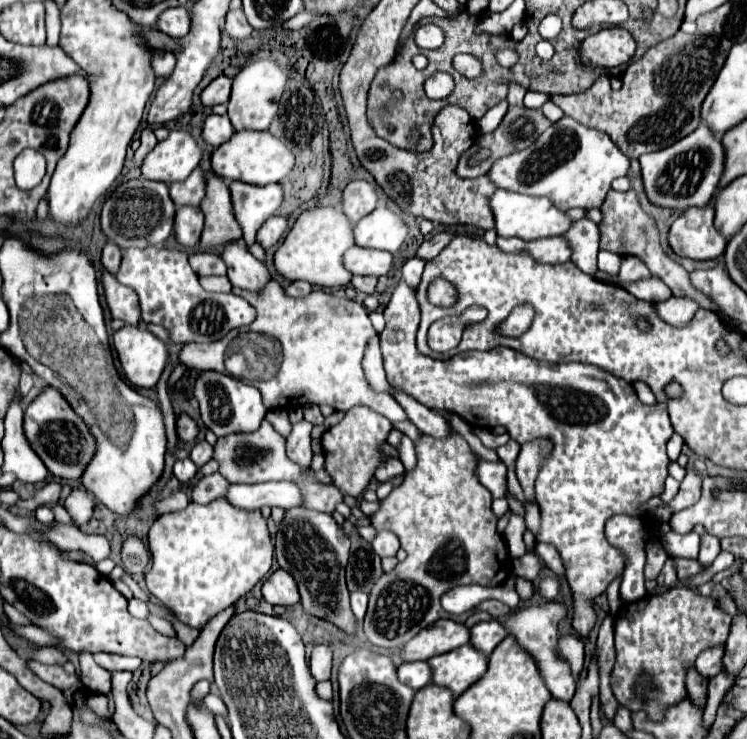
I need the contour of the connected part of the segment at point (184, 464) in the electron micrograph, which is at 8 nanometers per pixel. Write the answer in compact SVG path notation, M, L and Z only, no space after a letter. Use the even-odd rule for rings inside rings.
M189 458L177 460L173 466L173 474L177 476L179 482L191 482L197 476L197 466Z

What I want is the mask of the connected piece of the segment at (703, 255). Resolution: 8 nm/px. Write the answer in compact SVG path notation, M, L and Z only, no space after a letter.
M711 206L685 210L671 224L667 240L677 256L691 260L719 258L727 246L727 240L713 226Z

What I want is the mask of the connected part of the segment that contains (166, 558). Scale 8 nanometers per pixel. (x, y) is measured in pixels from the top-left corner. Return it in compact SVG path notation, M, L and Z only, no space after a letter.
M217 498L209 504L189 502L185 510L161 514L149 530L151 568L145 574L145 584L165 608L169 608L183 624L201 630L201 626L221 612L225 606L237 602L269 572L273 558L273 544L267 530L267 520L261 510L245 510L233 506L227 498Z

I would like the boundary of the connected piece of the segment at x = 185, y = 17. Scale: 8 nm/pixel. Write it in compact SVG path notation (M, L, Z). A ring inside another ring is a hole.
M169 8L159 16L159 30L173 38L183 38L189 32L191 16L187 8Z

